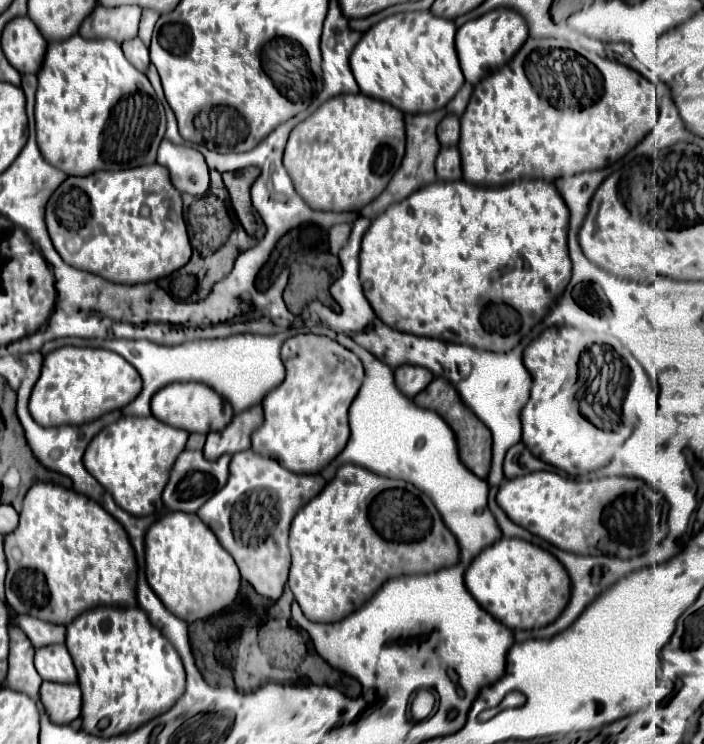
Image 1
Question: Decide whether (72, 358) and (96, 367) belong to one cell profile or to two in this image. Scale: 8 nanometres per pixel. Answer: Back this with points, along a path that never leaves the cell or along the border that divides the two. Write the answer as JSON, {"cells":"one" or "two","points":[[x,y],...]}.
{"cells":"one","points":[[82,351]]}

